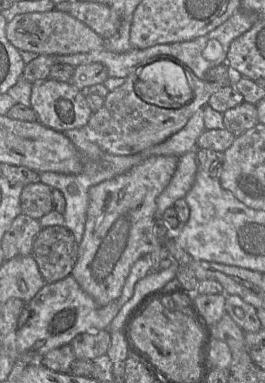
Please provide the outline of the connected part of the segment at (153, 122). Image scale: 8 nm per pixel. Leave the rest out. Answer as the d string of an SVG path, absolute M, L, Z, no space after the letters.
M154 58L142 65L138 65L135 68L135 72L125 78L126 80L121 86L109 91L104 97L103 106L90 116L86 126L97 135L96 143L105 153L119 156L133 155L161 144L180 131L192 115L208 103L213 93L227 85L232 85L231 82L208 82L201 80L189 67L181 64L193 92L191 101L178 109L163 108L147 103L135 92L138 69L158 59L160 58Z

